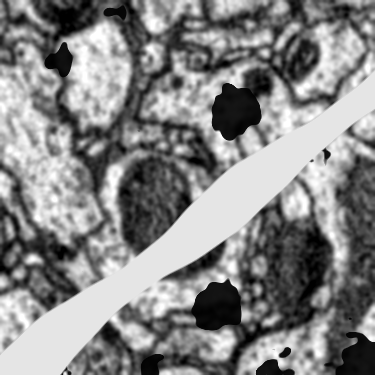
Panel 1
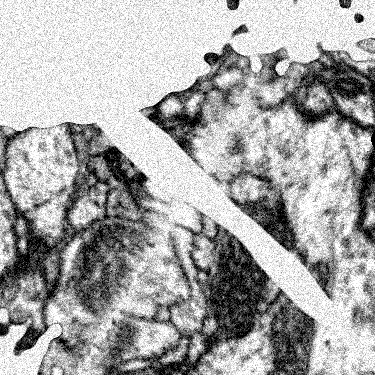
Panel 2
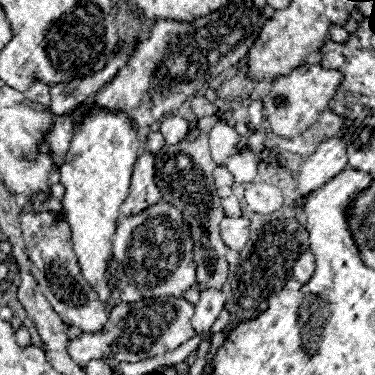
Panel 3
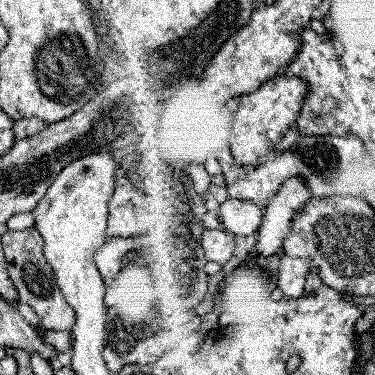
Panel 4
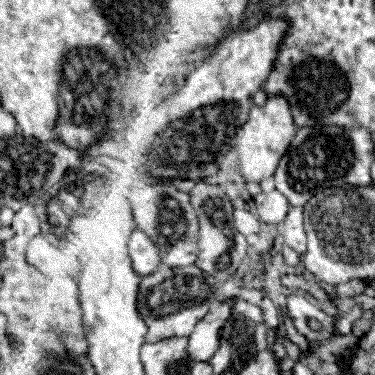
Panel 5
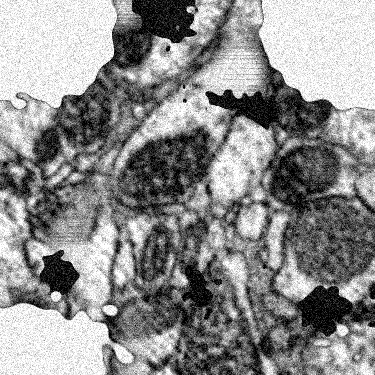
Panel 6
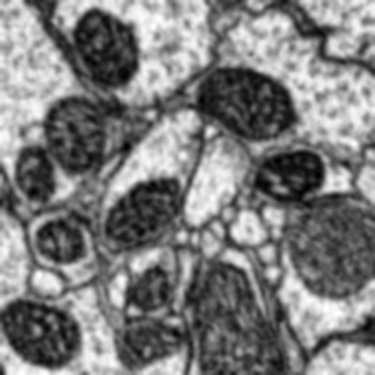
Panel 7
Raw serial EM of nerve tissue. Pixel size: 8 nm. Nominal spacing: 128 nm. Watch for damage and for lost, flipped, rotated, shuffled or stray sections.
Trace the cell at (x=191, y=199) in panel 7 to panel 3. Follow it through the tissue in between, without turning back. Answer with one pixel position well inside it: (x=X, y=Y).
(x=297, y=98)

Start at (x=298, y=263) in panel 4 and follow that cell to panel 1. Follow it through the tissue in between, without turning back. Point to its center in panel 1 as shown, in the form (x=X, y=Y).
(x=321, y=297)

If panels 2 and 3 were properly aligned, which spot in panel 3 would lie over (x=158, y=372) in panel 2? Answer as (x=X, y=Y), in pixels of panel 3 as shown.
(x=182, y=365)

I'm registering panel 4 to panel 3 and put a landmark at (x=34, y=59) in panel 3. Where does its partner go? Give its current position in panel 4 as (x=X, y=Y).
(x=23, y=71)

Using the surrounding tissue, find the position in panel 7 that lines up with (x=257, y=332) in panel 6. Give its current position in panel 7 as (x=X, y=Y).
(x=272, y=352)

